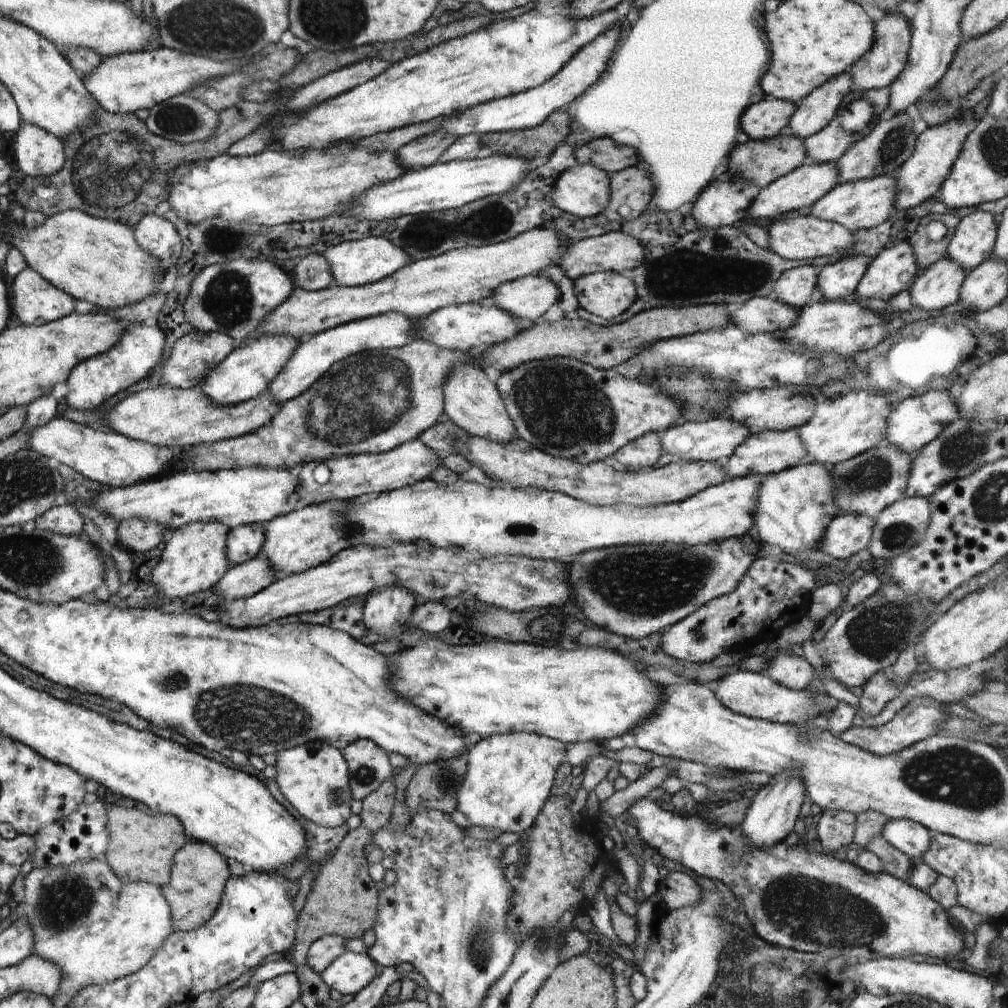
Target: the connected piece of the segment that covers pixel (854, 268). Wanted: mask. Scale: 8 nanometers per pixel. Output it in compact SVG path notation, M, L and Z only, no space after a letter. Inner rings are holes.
M858 254L825 265L817 278L822 300L842 301L848 294L853 294L870 263L870 257Z

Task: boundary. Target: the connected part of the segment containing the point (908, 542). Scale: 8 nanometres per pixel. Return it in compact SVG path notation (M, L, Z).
M904 497L902 500L888 505L874 518L875 529L869 544L873 561L890 560L904 554L910 547L916 546L925 537L927 526L930 524L931 502L926 497Z

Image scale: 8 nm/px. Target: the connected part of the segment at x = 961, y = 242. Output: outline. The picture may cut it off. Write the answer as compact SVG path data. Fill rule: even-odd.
M976 210L959 219L956 232L948 243L946 257L957 262L963 268L963 271L968 273L979 264L982 264L986 259L993 257L993 250L997 239L997 228L997 218L988 211Z

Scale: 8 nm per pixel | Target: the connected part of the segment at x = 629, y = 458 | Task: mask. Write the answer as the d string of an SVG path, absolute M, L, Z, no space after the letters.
M649 432L616 450L613 456L628 471L633 471L653 467L663 453L658 432Z

